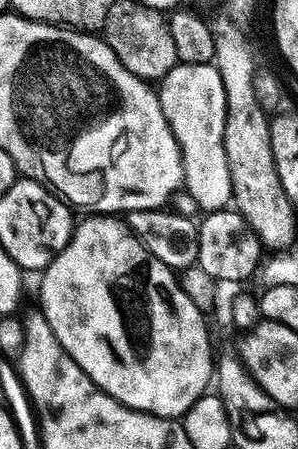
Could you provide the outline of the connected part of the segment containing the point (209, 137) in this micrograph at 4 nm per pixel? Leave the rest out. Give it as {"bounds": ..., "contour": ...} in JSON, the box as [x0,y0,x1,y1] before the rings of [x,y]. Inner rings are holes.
{"bounds":[156,63,232,211],"contour":[[[177,63],[161,79],[156,92],[160,107],[164,111],[164,119],[168,119],[170,130],[174,132],[174,138],[182,152],[182,180],[185,192],[190,192],[191,199],[202,208],[202,211],[227,208],[231,204],[232,194],[228,155],[224,151],[226,96],[224,95],[224,83],[220,79],[217,68],[213,64],[184,65]]]}

